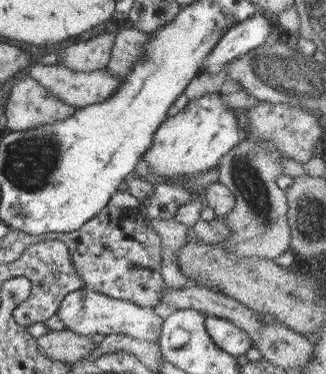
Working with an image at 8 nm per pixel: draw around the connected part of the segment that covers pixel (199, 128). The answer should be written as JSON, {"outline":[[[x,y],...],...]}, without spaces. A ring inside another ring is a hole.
{"outline":[[[207,93],[197,98],[188,100],[186,106],[175,115],[167,116],[153,133],[150,147],[143,153],[143,160],[147,161],[147,177],[153,176],[153,180],[158,178],[162,180],[172,180],[172,177],[178,178],[192,177],[192,174],[214,168],[218,160],[226,153],[241,136],[236,122],[236,115],[233,109],[228,107],[220,98],[221,93]]]}

